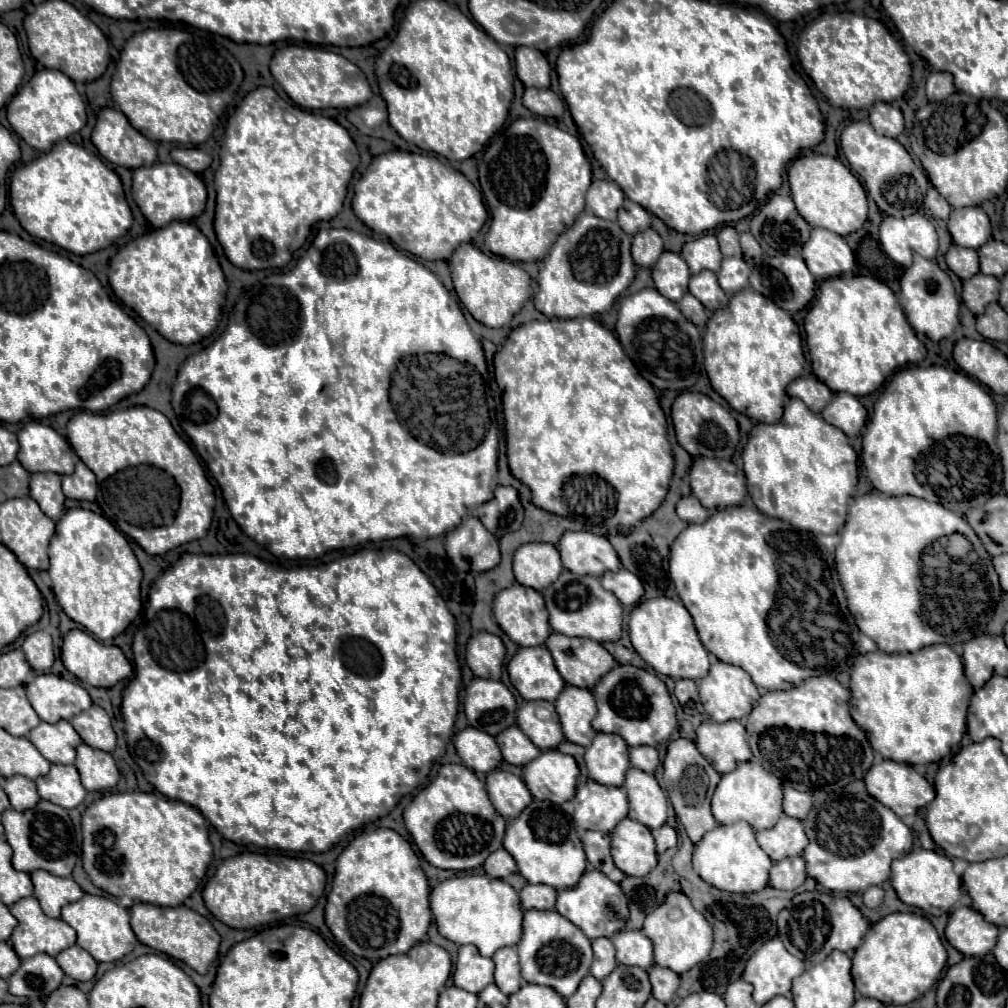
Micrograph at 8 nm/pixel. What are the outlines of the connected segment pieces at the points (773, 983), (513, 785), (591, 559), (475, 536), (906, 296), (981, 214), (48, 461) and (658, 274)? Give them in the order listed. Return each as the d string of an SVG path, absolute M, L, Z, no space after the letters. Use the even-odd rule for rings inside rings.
M773 937L745 965L743 979L749 981L755 991L753 999L759 1005L765 1005L775 995L791 997L791 979L805 971L805 963L799 957L793 957L779 937Z
M495 769L495 771L487 773L485 785L487 785L487 793L493 807L505 819L517 817L521 813L521 809L525 809L525 805L529 805L533 801L533 795L525 787L525 783L508 770Z
M565 531L557 549L565 569L577 575L601 577L607 569L617 571L621 567L609 539L591 531Z
M467 517L459 527L449 531L445 549L449 559L463 571L489 571L501 561L497 537L477 517Z
M915 257L913 265L905 269L899 283L901 283L899 303L905 311L909 325L917 333L927 335L931 341L941 341L941 339L953 335L955 327L959 325L959 299L955 295L949 275L937 265L937 261L931 261L925 257Z
M981 207L953 209L947 229L953 237L953 243L971 249L979 249L991 237L989 217Z
M31 421L19 433L19 463L29 473L53 471L59 475L73 473L73 449L71 445L49 425Z
M663 251L657 265L653 267L653 281L657 291L671 301L679 301L681 295L687 291L689 279L691 273L685 265L685 259L679 253Z

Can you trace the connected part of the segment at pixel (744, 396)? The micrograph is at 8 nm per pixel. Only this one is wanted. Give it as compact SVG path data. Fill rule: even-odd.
M753 289L731 295L729 305L709 317L703 353L713 389L735 411L759 423L777 423L781 419L785 387L801 375L805 365L801 335L791 315Z

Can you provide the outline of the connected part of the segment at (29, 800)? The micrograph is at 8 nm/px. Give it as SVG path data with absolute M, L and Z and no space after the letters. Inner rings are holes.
M13 775L5 781L5 793L11 801L11 807L17 811L25 811L31 809L33 805L37 805L37 801L41 799L35 787L35 781L23 777L23 775Z

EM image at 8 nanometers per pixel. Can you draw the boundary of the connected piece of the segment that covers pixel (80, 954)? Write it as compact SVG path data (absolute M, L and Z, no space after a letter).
M79 945L67 947L57 955L57 963L65 971L65 975L77 979L77 981L89 981L95 977L97 961Z

